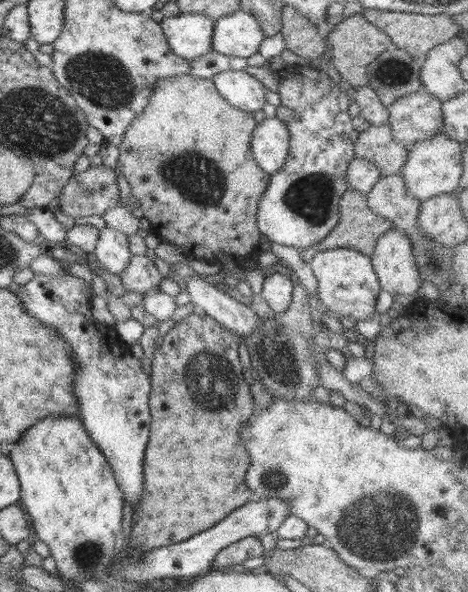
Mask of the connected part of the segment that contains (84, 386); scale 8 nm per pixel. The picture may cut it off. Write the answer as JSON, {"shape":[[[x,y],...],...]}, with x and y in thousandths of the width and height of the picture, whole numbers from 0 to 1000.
{"shape":[[[143,459],[124,466],[75,463],[62,478],[45,485],[36,500],[49,507],[49,517],[58,520],[58,527],[88,544],[96,544],[96,551],[113,551],[150,581],[158,596],[158,610],[167,617],[162,640],[156,645],[158,667],[165,667],[169,677],[171,701],[167,706],[233,782],[248,816],[265,833],[265,845],[280,853],[282,860],[288,860],[301,850],[301,833],[310,823],[306,819],[310,816],[310,802],[306,802],[306,769],[310,765],[306,762],[323,735],[318,725],[325,704],[316,684],[323,666],[321,640],[308,630],[297,606],[282,601],[280,586],[265,583],[246,559],[207,544],[194,530],[190,495],[197,495],[197,488],[177,470]]]}

